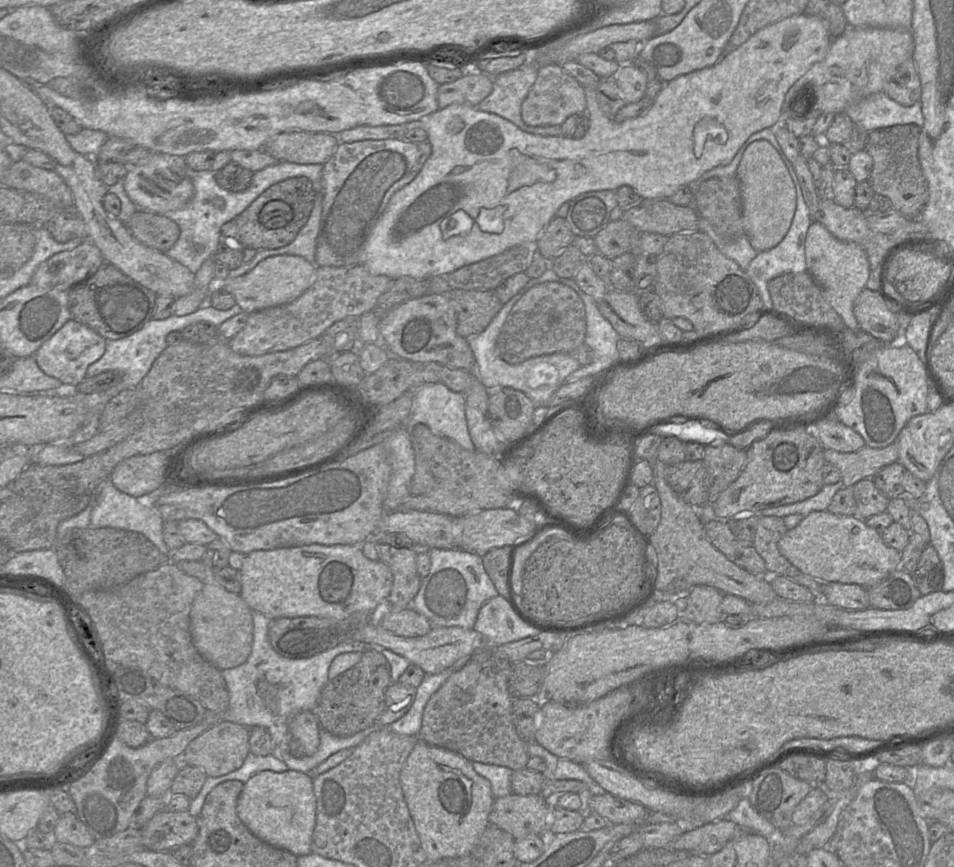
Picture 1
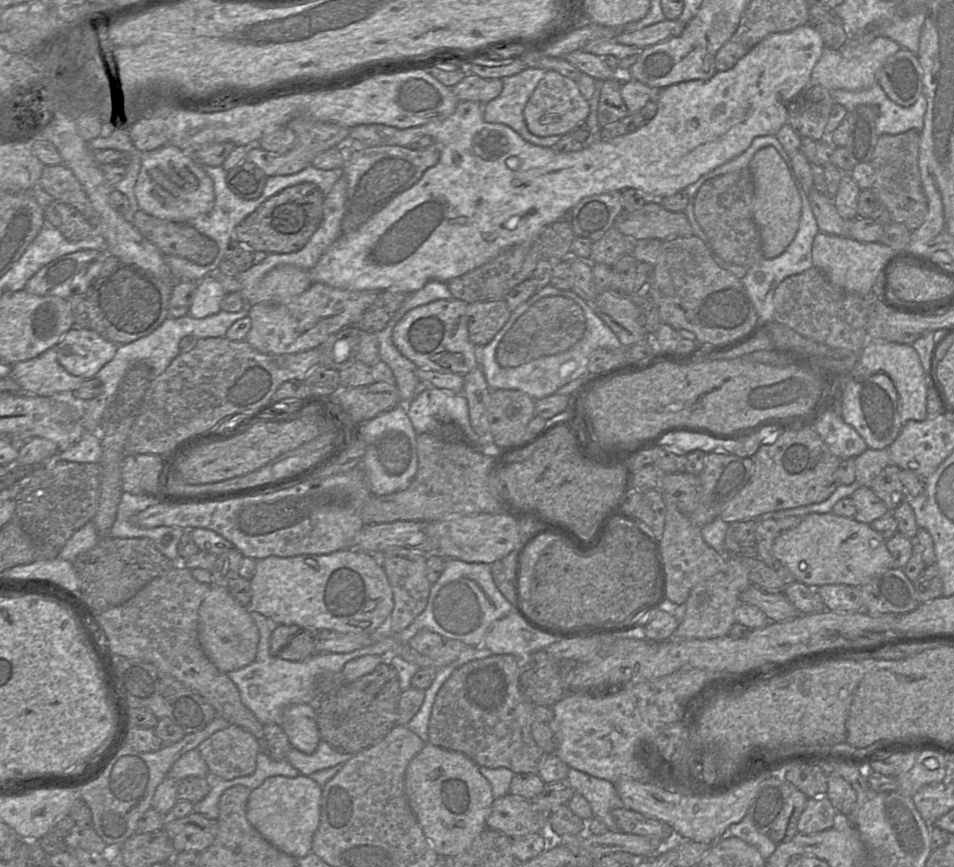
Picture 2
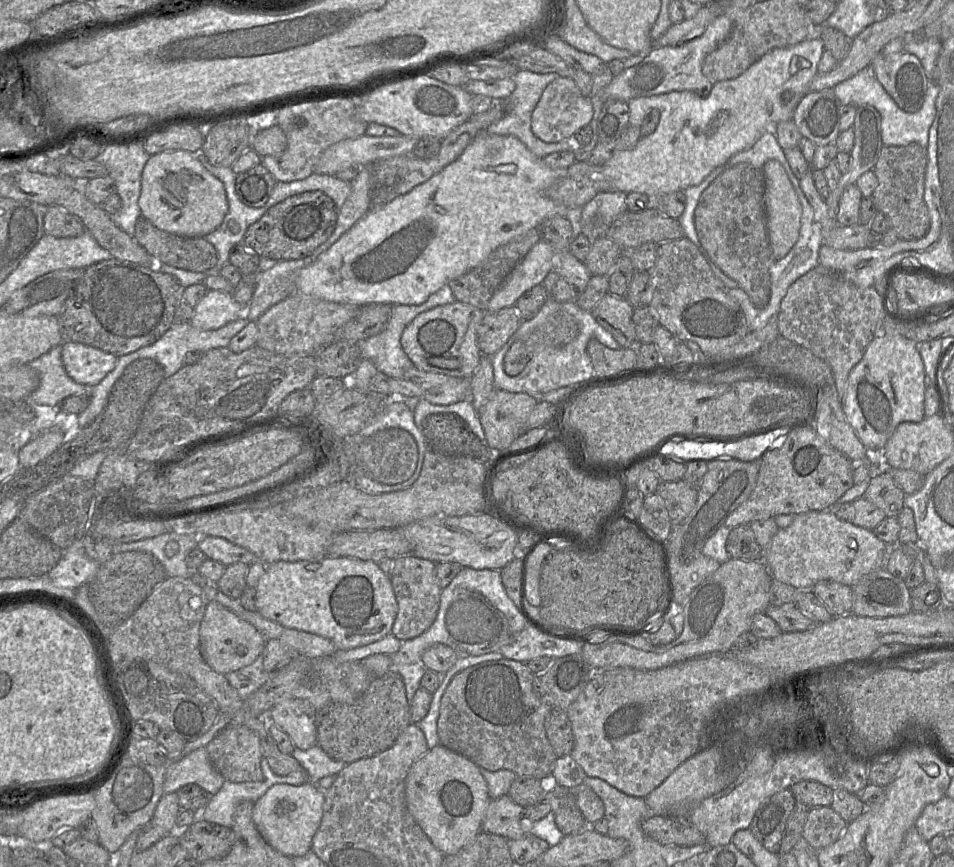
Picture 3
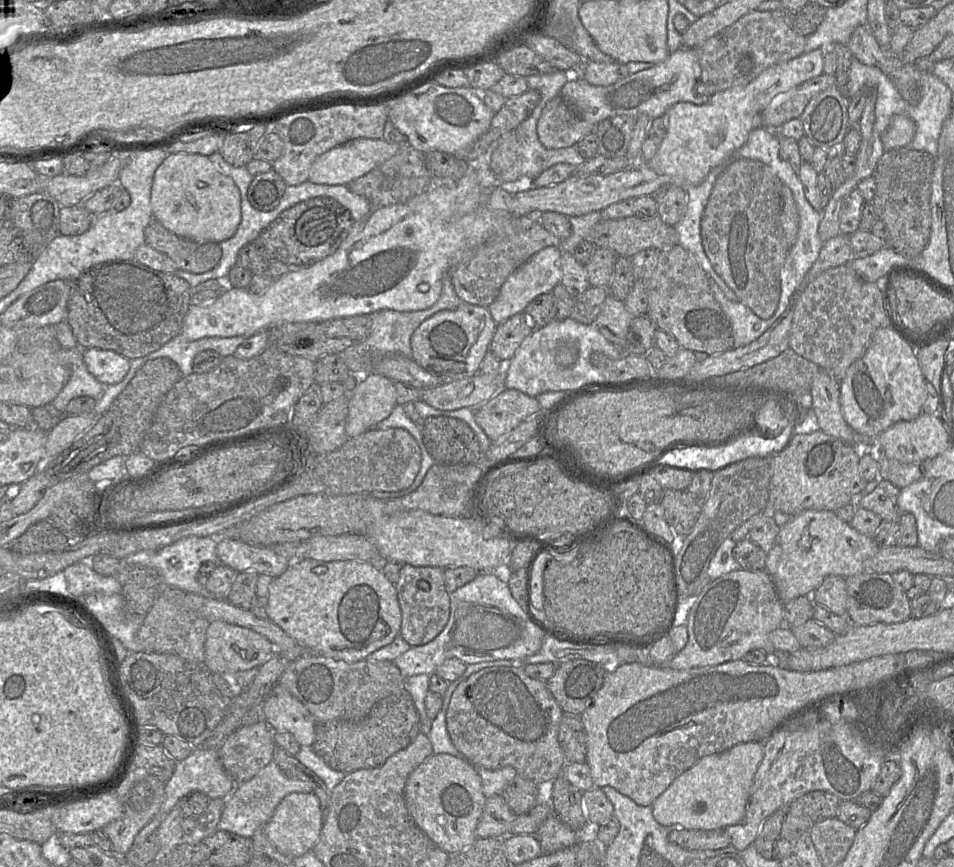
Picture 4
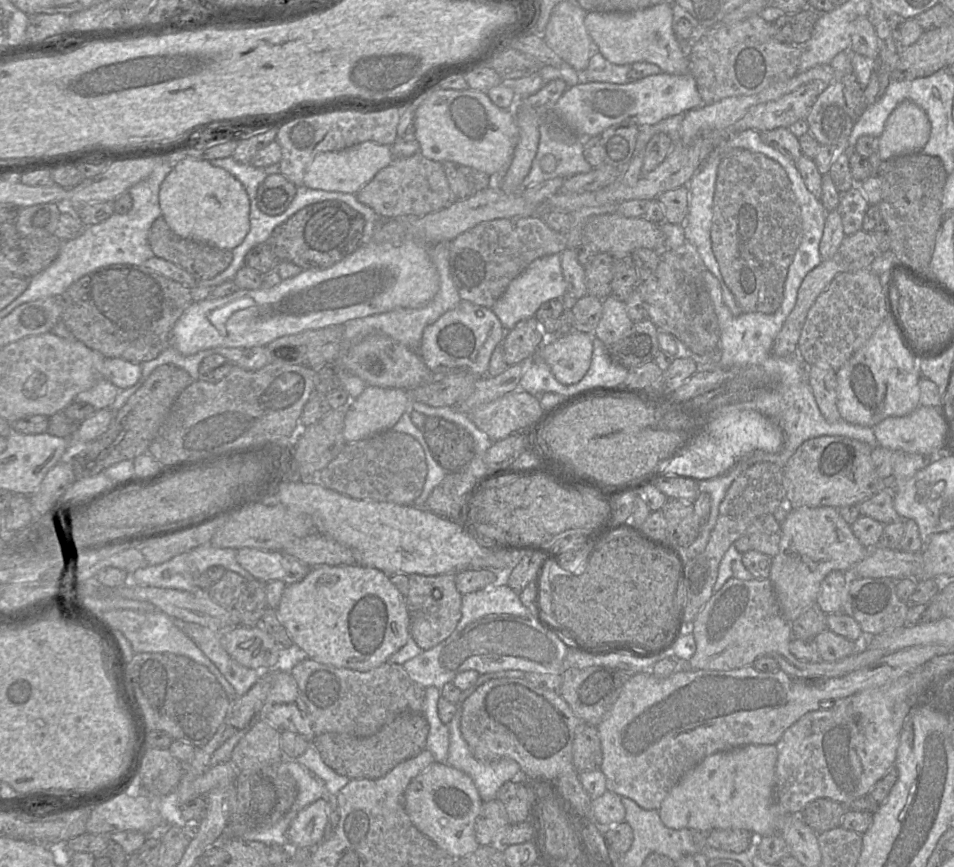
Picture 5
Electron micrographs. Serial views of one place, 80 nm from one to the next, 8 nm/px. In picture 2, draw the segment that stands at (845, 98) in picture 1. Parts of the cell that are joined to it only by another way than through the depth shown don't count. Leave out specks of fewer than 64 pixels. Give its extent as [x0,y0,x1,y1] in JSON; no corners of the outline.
[810,36,901,91]

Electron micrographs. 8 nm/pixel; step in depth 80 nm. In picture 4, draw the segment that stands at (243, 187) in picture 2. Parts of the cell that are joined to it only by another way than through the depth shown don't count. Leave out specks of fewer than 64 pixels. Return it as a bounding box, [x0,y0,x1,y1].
[247,170,287,211]

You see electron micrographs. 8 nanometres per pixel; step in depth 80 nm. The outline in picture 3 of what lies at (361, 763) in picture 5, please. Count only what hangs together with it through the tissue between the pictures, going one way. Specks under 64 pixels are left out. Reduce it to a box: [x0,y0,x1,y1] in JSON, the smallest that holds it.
[316,669,412,764]

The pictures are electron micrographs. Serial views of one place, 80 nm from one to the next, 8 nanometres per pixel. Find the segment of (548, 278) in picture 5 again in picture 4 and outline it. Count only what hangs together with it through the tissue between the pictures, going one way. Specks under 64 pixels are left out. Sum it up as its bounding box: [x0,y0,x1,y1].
[487,245,561,325]

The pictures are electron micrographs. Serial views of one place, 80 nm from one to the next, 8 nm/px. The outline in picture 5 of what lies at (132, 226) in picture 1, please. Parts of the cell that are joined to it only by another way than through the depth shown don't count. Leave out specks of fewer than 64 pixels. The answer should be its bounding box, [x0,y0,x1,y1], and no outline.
[148,217,233,281]

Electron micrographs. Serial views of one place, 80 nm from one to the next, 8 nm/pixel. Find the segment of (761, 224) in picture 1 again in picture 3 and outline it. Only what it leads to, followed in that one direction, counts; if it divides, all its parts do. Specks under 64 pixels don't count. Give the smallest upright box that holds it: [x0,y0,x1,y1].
[763,160,802,259]

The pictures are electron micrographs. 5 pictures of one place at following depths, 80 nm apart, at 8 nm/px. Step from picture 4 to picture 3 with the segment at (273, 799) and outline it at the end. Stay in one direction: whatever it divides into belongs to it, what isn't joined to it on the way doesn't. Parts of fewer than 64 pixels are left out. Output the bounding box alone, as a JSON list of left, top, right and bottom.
[199,759,308,828]

